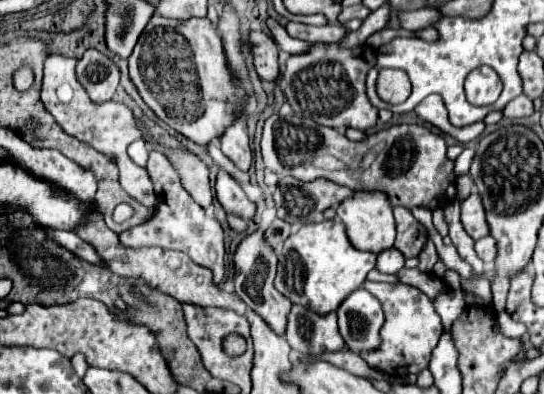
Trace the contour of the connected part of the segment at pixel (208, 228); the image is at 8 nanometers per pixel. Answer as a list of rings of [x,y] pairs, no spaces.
[[[152,152],[148,156],[148,174],[154,182],[154,190],[158,204],[148,222],[134,226],[122,232],[122,244],[126,246],[160,246],[170,250],[180,250],[188,254],[196,264],[206,266],[214,274],[214,284],[218,286],[224,280],[224,230],[216,218],[206,216],[204,208],[198,206],[190,194],[182,188],[176,172],[170,162],[160,154]]]

